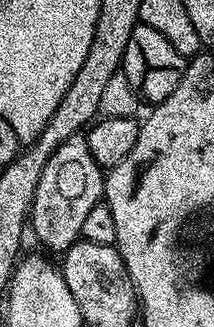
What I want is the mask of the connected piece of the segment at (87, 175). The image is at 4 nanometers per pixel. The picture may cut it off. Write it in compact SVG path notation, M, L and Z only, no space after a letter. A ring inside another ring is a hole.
M83 135L71 136L62 142L62 146L58 146L58 150L54 150L46 170L42 170L30 209L31 235L33 232L40 239L41 246L49 248L44 250L63 254L71 244L81 239L82 226L90 210L101 203L105 179L105 169L90 154L90 146Z

